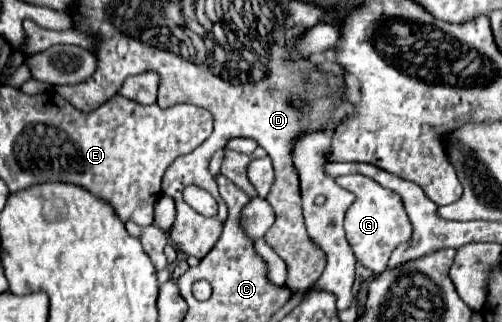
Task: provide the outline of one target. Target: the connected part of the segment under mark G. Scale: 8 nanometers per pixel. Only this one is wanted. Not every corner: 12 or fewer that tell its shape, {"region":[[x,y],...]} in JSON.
{"region":[[361,174],[344,218],[357,260],[383,272],[411,238],[401,198]]}

